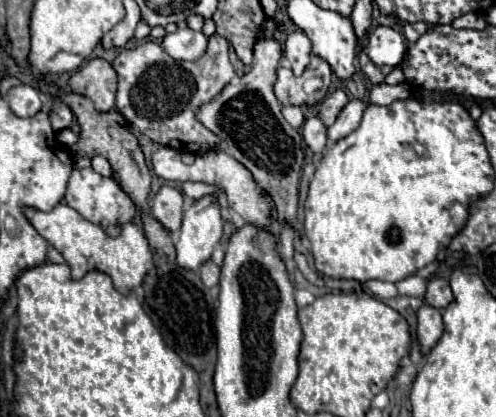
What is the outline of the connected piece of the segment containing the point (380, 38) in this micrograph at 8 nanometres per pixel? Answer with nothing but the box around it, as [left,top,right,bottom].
[368,26,408,66]

